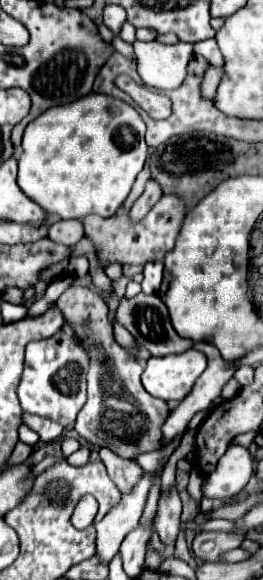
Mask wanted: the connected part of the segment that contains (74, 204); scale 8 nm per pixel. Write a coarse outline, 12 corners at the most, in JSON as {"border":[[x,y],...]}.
{"border":[[126,102],[26,126],[18,186],[48,216],[110,218],[148,158]]}

